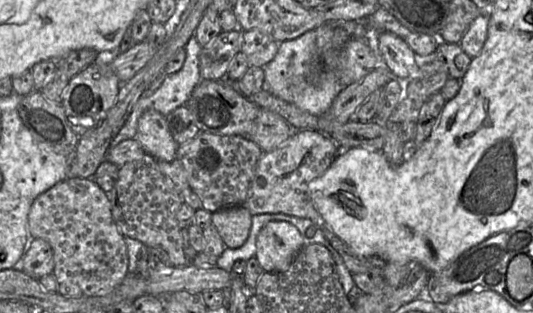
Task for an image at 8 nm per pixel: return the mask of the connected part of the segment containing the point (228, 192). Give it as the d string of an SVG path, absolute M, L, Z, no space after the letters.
M200 132L178 147L177 158L186 170L189 186L200 197L202 207L215 213L244 204L262 154L261 148L248 137Z

